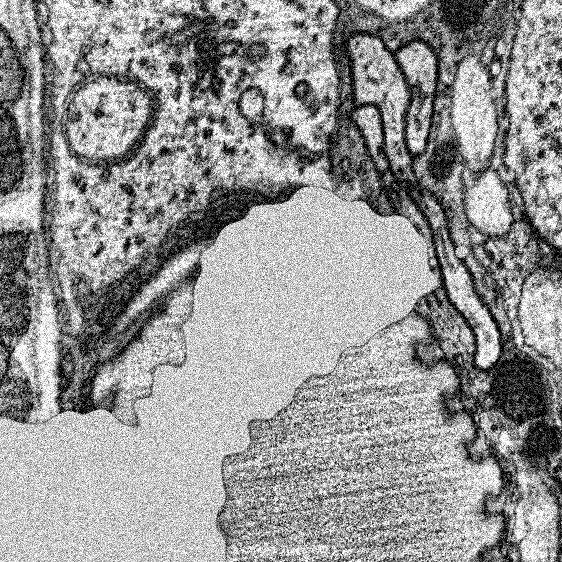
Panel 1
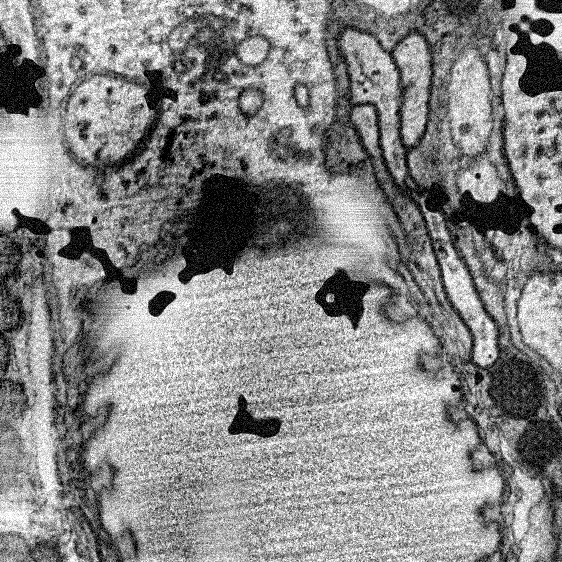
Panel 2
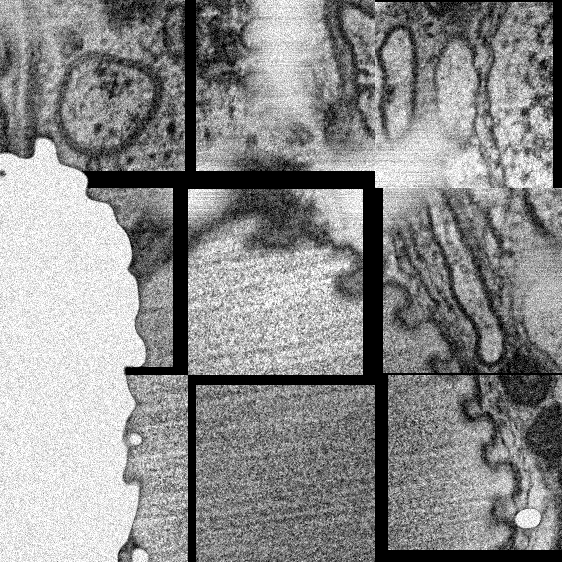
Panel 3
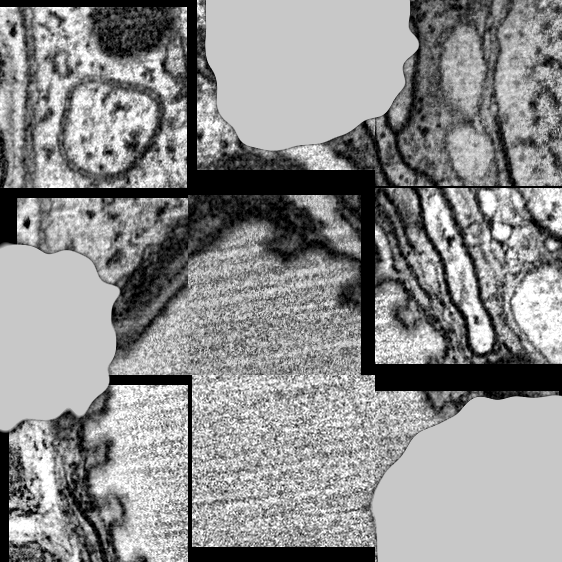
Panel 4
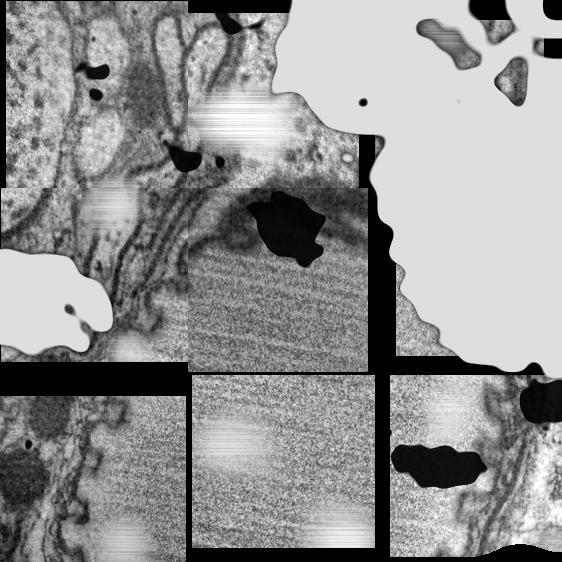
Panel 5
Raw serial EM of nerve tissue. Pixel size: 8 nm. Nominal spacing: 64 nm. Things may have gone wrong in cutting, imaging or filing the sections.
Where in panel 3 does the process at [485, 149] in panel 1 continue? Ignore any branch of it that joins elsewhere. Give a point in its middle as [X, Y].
[457, 80]

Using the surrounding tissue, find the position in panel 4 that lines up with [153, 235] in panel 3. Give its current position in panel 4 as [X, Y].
[184, 254]

